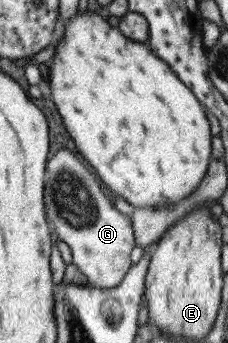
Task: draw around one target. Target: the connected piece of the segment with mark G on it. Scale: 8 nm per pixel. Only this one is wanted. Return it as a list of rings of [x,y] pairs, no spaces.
[[[57,150],[46,163],[43,200],[47,220],[58,239],[71,248],[73,263],[87,276],[90,286],[111,289],[122,282],[131,267],[134,229],[131,218],[119,212],[114,200],[102,192],[91,170],[90,164],[86,166],[70,150]]]

